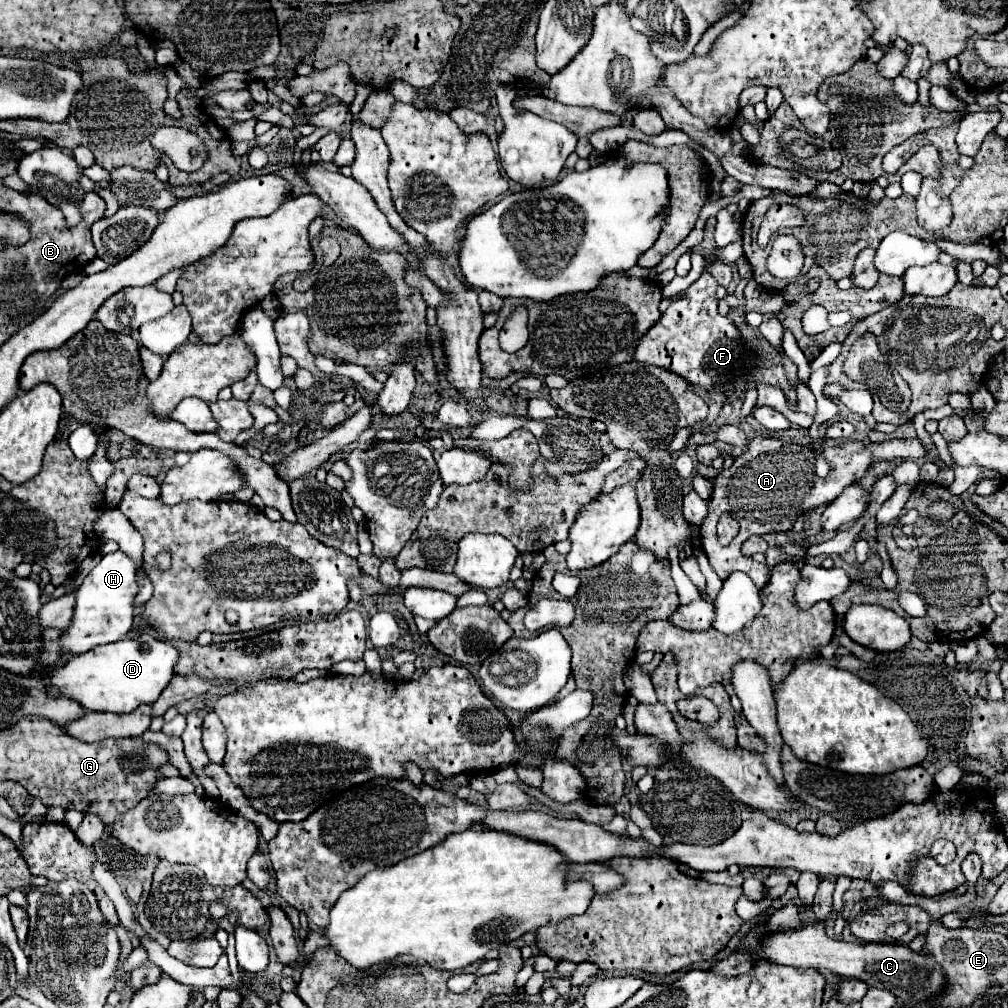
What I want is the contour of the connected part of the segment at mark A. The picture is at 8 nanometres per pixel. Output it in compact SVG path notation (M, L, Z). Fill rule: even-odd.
M755 436L749 442L749 448L735 458L733 466L729 470L723 470L717 474L713 482L713 496L709 500L709 512L703 524L699 526L701 534L701 548L707 554L713 570L719 574L721 580L727 580L733 572L741 570L755 582L757 588L763 588L767 584L767 578L771 578L771 572L767 564L751 562L751 558L741 554L741 544L751 534L771 534L779 530L791 530L795 520L801 512L809 512L817 506L833 502L845 486L855 484L865 470L873 464L875 458L879 460L893 460L893 458L921 458L925 454L925 446L915 440L891 440L883 444L863 444L863 442L847 442L843 446L825 448L823 458L831 466L829 474L825 478L819 478L815 474L815 450L793 444L787 440L767 438L767 436ZM723 512L729 512L739 522L739 534L733 538L733 542L725 548L719 548L717 542L717 520Z

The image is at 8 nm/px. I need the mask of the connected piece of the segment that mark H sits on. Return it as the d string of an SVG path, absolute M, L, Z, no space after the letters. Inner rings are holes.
M111 552L101 558L101 562L85 576L83 584L75 590L75 608L71 624L61 630L59 644L63 652L63 662L69 656L85 654L99 644L109 644L121 640L131 630L133 610L131 602L137 594L137 578L135 578L135 564L121 552Z

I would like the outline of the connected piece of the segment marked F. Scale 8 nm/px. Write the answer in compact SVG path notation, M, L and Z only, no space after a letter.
M705 268L695 284L691 284L683 298L671 302L667 312L659 322L639 340L635 350L635 360L643 364L653 364L673 374L681 376L693 388L729 388L729 382L747 382L747 374L755 372L757 352L743 346L739 328L725 316L717 312L717 302L713 302L717 282Z

